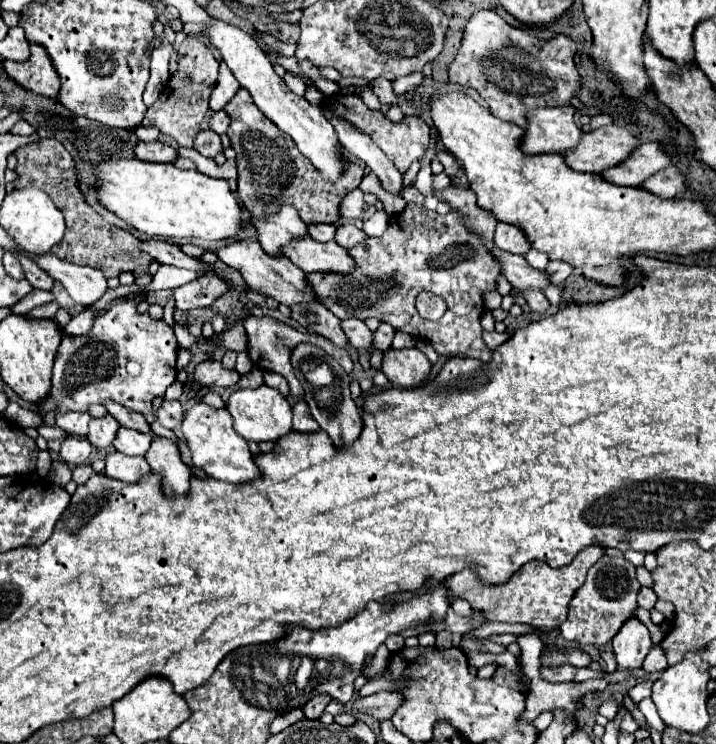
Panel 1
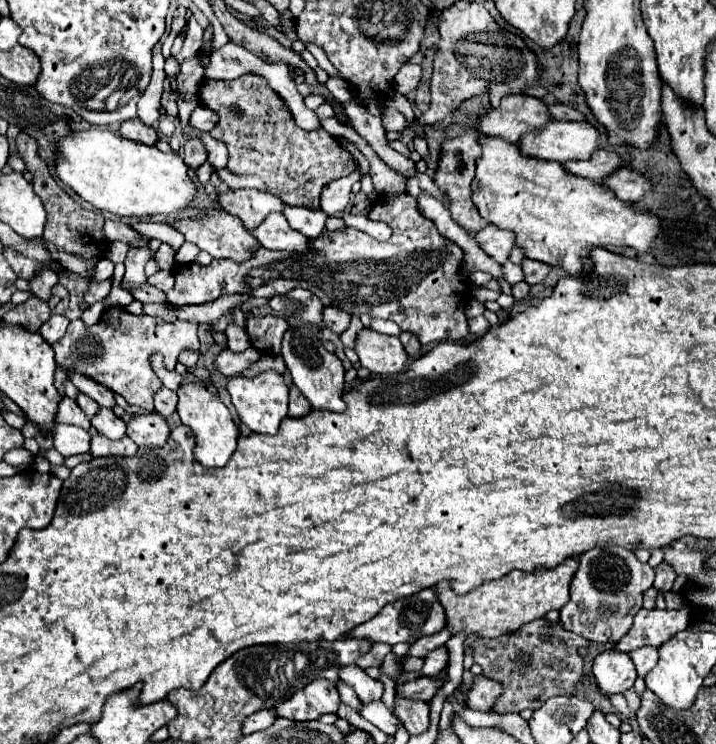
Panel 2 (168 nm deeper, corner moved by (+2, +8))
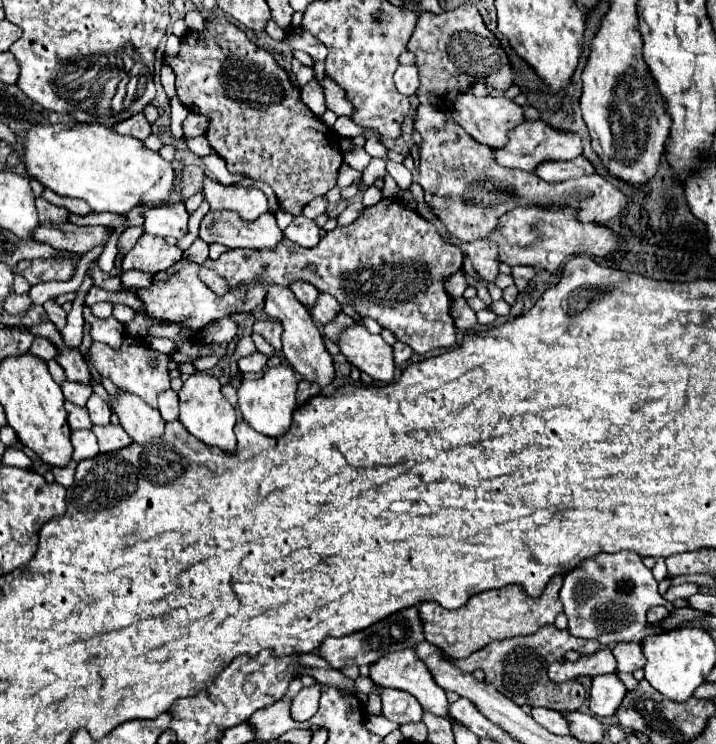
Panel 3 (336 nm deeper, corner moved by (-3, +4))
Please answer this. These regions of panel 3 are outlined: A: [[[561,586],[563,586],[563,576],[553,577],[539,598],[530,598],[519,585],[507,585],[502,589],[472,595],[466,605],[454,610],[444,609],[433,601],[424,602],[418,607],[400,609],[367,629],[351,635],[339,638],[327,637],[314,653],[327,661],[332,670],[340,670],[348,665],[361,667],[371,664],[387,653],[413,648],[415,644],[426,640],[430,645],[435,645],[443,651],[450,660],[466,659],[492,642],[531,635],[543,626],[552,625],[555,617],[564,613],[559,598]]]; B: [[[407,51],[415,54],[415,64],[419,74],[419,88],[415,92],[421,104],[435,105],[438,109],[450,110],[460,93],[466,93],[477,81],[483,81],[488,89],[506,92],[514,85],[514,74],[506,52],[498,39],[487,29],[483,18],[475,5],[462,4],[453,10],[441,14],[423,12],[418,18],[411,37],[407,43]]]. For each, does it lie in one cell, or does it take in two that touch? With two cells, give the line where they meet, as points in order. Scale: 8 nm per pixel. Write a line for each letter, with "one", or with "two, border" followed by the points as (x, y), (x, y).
A: two, border (417, 607), (422, 635), (425, 639)
B: one

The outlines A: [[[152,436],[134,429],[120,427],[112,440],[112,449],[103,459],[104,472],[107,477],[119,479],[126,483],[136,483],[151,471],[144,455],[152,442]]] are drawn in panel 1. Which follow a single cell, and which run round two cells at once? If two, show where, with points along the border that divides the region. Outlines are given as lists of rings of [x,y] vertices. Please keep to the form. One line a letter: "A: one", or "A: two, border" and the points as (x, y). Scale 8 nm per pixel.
A: two, border (112, 450), (118, 450), (129, 455), (143, 456)

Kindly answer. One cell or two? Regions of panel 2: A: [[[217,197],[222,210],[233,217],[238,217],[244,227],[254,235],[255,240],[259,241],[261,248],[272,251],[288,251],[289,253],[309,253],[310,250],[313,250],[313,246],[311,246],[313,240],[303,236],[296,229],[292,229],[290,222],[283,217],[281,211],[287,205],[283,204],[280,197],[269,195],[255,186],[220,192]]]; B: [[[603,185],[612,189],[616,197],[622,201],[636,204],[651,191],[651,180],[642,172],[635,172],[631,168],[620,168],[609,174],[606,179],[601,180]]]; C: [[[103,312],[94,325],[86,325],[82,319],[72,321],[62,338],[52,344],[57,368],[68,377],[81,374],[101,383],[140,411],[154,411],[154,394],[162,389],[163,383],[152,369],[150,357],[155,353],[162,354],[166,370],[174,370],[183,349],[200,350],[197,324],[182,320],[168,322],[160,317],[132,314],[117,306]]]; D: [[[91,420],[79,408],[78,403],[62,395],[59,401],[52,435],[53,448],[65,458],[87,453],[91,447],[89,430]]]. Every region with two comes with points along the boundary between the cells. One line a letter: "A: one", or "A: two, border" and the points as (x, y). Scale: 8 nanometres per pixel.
A: two, border (280, 212), (273, 211), (251, 232)
B: one
C: one
D: two, border (55, 423), (75, 424), (87, 431)

